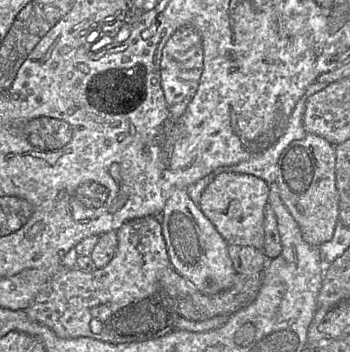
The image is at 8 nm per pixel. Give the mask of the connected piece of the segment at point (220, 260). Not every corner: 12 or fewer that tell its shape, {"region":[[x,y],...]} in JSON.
{"region":[[186,189],[159,219],[173,269],[217,294],[238,273],[228,243]]}

